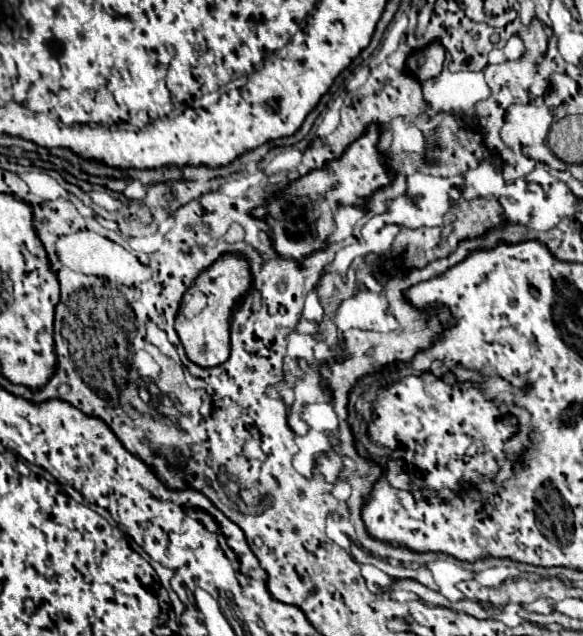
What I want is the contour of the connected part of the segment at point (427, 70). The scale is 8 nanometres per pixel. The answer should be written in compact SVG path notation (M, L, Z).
M432 43L428 49L424 49L420 53L422 61L412 61L410 67L412 71L416 71L418 79L422 83L426 83L430 77L436 77L442 71L444 65L444 49L440 43Z

